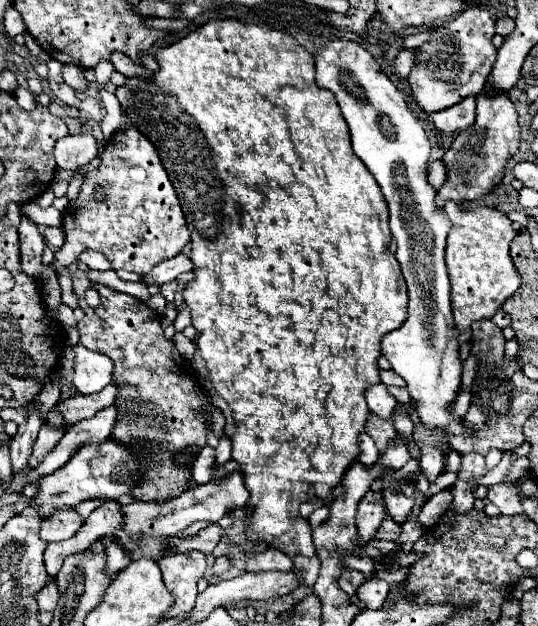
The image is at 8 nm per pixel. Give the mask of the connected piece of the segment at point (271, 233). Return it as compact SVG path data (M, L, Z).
M226 18L226 20L210 20L206 22L204 26L198 26L196 30L192 30L188 36L184 36L182 40L166 46L166 48L160 48L156 52L156 62L160 64L160 70L154 72L150 78L126 78L126 84L124 86L118 86L116 88L116 98L122 106L124 112L124 120L126 124L130 124L130 128L136 128L138 132L142 132L158 150L160 154L160 160L170 176L170 182L180 198L180 204L182 204L182 210L184 210L184 216L186 216L186 224L192 232L192 242L190 242L190 260L194 264L194 274L196 278L192 282L186 284L182 296L184 296L184 302L188 304L190 308L190 314L192 314L192 326L198 330L198 336L194 340L196 344L196 354L194 354L194 372L198 376L198 382L208 390L210 398L212 398L212 404L218 406L224 416L226 416L226 434L232 438L232 458L240 464L240 470L244 472L244 482L246 482L246 488L250 492L250 500L248 500L248 506L254 506L254 514L248 522L248 538L250 540L262 540L266 544L272 544L274 548L282 550L286 556L290 556L294 560L294 570L296 570L296 578L300 580L300 586L306 586L306 588L312 588L316 578L318 578L318 570L320 570L320 564L318 564L318 558L316 558L316 548L314 548L314 542L312 542L312 528L308 524L306 518L302 518L298 514L298 506L302 502L306 502L306 496L308 496L308 488L314 484L316 488L316 496L330 502L332 494L330 490L334 486L338 486L338 480L342 480L342 472L346 472L346 464L350 464L350 460L356 460L358 454L360 454L360 448L358 448L358 434L364 432L364 424L366 424L366 418L368 418L368 404L364 400L364 390L372 384L378 384L380 382L380 376L378 376L378 358L380 358L380 340L386 332L390 330L396 330L404 324L406 316L408 316L408 288L406 288L406 282L402 272L400 272L400 264L398 260L394 258L394 254L388 252L388 244L392 240L390 236L390 228L388 228L388 206L386 206L386 200L374 180L374 176L370 176L370 172L366 172L366 166L358 160L358 156L354 156L354 152L350 152L350 134L346 132L346 120L342 120L342 114L340 114L340 108L338 108L338 102L334 100L334 94L332 92L326 92L322 88L316 86L314 82L314 56L302 48L290 34L282 32L282 30L276 30L276 28L270 28L270 26L260 26L260 24L242 24L238 18Z

